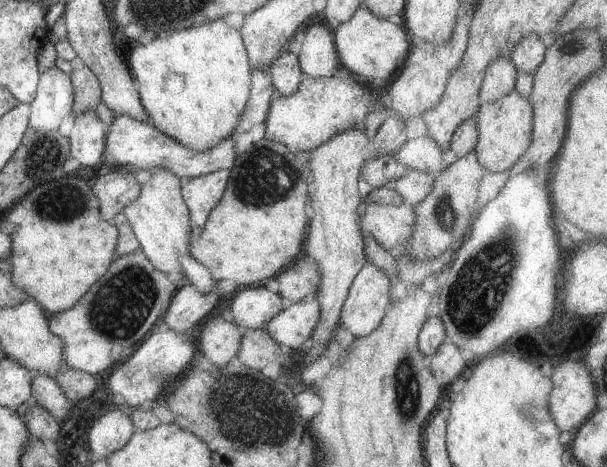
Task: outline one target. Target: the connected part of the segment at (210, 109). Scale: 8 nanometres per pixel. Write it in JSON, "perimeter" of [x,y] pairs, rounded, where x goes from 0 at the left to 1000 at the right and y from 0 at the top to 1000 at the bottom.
{"perimeter":[[[359,39],[329,60],[287,69],[280,81],[257,81],[244,96],[237,88],[219,88],[209,141],[227,180],[234,225],[262,283],[320,323],[339,323],[359,310],[362,300],[384,293],[409,221],[415,148],[395,69],[376,51],[374,39]]]}

